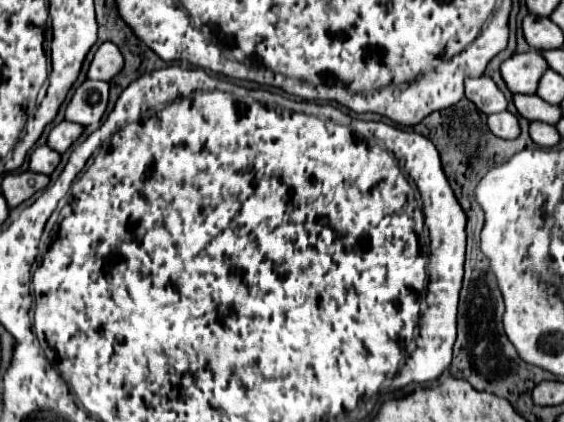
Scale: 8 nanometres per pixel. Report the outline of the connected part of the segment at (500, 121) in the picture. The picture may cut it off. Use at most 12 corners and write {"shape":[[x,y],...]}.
{"shape":[[509,111],[487,119],[489,131],[501,139],[519,135],[517,117]]}

